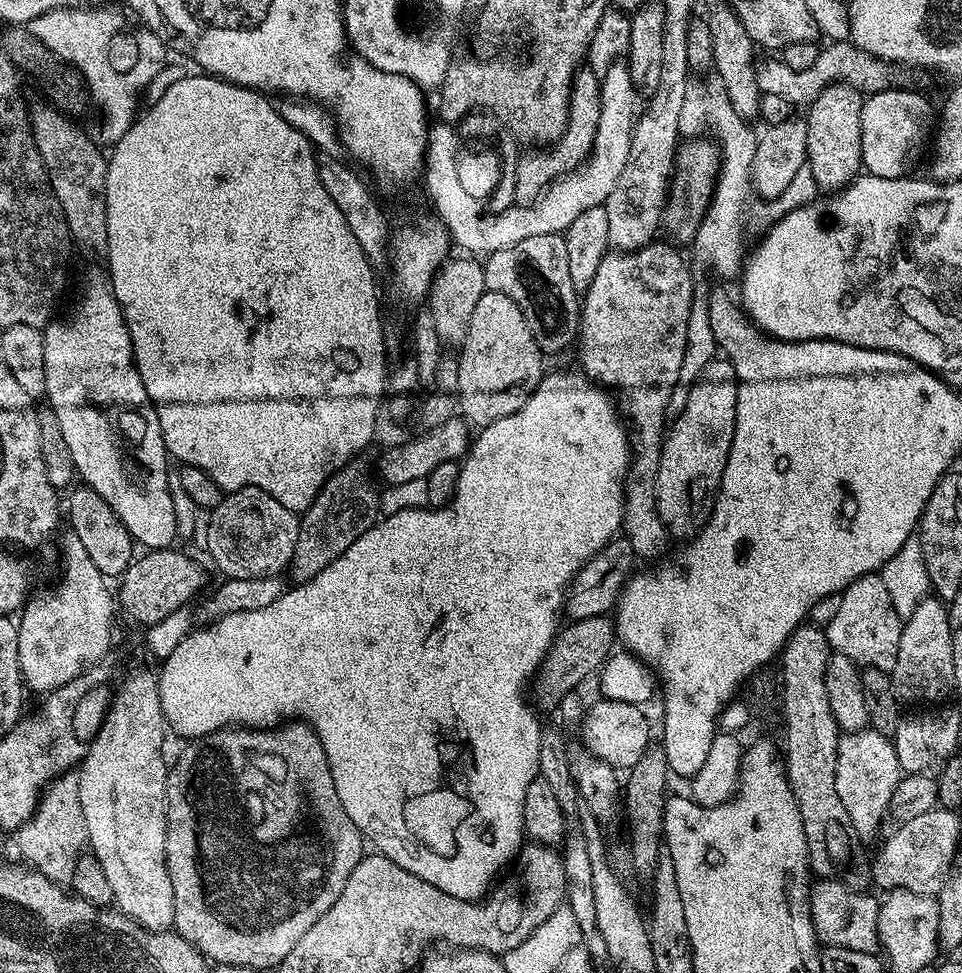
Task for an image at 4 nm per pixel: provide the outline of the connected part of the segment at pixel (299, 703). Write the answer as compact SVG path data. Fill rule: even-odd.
M549 371L522 410L479 429L480 437L471 441L460 464L458 486L449 504L442 508L407 508L393 516L377 519L372 528L316 577L284 590L276 601L270 602L270 606L262 606L262 610L226 614L207 626L200 626L204 628L189 631L184 641L174 646L174 654L163 660L161 668L164 669L158 672L160 701L167 727L171 731L173 728L183 738L195 738L229 726L275 728L281 722L291 720L308 724L318 734L322 750L326 750L326 762L330 766L342 810L350 814L350 822L358 826L365 841L370 842L371 847L373 844L379 855L402 866L402 870L418 874L422 882L430 882L430 886L438 886L438 890L454 898L480 900L501 875L500 867L508 859L509 863L525 843L526 790L530 782L540 775L542 730L536 717L537 709L530 700L528 705L524 697L524 687L527 684L529 687L530 681L540 671L548 648L558 633L556 611L565 607L568 585L580 567L602 551L621 531L624 518L630 436L618 415L613 397L611 400L608 397L611 395L603 387L576 372Z

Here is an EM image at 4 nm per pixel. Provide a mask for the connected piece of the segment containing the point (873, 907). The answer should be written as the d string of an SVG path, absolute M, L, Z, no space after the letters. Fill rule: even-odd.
M824 878L816 883L811 885L808 905L817 941L824 946L875 953L878 948L876 923L880 913L879 903L875 899L868 900L864 892L855 892L854 889L839 884L836 878Z

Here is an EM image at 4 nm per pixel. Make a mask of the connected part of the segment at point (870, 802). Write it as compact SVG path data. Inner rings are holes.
M873 730L845 732L841 735L836 751L834 786L838 790L838 798L842 798L842 806L846 806L846 814L850 814L851 829L857 837L872 836L879 830L880 823L885 823L888 803L894 794L894 786L898 786L901 775L896 746L889 737Z

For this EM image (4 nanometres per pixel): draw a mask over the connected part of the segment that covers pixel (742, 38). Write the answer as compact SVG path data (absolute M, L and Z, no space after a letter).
M727 3L716 4L706 13L708 29L712 35L712 63L714 72L720 75L724 83L723 95L738 110L742 119L749 122L755 121L760 115L761 90L756 77L758 63L757 49L754 47L750 34L746 34L746 26L737 18Z

